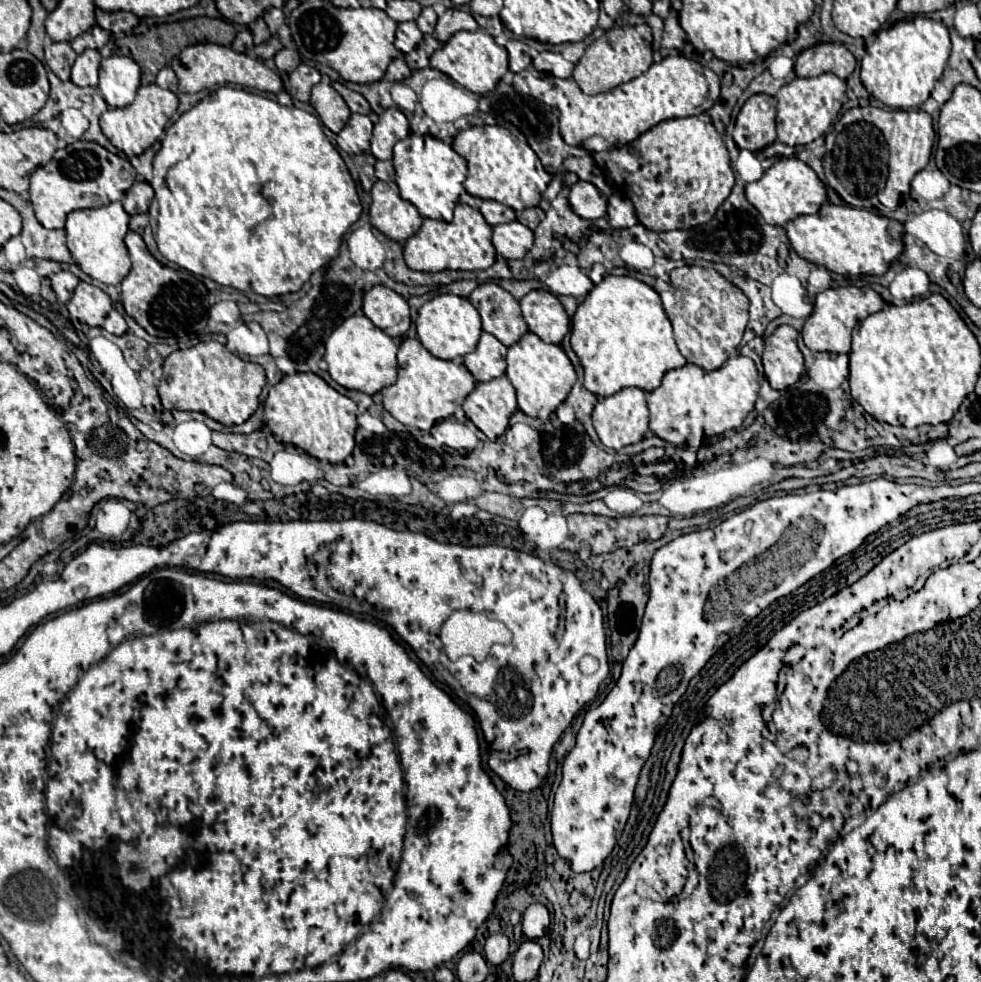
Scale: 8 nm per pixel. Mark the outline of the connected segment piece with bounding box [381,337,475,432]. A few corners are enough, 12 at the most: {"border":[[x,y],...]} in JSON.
{"border":[[403,339],[383,407],[429,431],[475,389],[459,361]]}

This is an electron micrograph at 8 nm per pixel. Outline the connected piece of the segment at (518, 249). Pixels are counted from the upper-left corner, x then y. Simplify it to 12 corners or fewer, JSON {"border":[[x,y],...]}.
{"border":[[519,221],[493,227],[493,245],[505,259],[523,259],[533,231]]}

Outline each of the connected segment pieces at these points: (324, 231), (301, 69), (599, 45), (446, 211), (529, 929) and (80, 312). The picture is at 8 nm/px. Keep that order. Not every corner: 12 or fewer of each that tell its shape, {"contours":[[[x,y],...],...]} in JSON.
{"contours":[[[237,87],[153,159],[161,255],[277,297],[361,201],[321,121]],[[299,65],[289,75],[299,101],[309,101],[321,81],[317,69]],[[647,24],[593,41],[573,79],[587,95],[611,91],[653,63]],[[431,135],[393,149],[401,197],[451,221],[467,161]],[[533,903],[523,913],[523,933],[539,939],[549,929],[549,911]],[[79,283],[67,303],[71,319],[103,327],[113,309],[105,291]]]}

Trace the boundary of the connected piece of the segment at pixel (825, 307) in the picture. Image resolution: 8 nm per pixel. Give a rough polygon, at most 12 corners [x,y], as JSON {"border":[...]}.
{"border":[[825,289],[801,331],[811,351],[849,353],[859,319],[883,309],[873,289]]}

